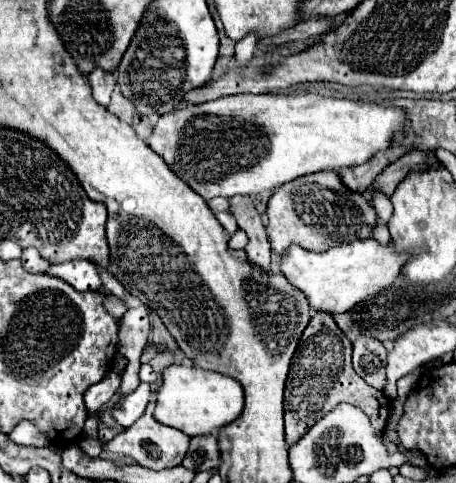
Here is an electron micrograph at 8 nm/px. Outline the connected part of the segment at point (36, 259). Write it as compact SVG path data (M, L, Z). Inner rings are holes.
M25 248L23 250L23 254L21 254L21 262L23 262L23 268L27 270L27 272L45 272L45 270L49 270L49 262L47 260L43 260L41 256L39 256L39 252L35 250L35 248Z

